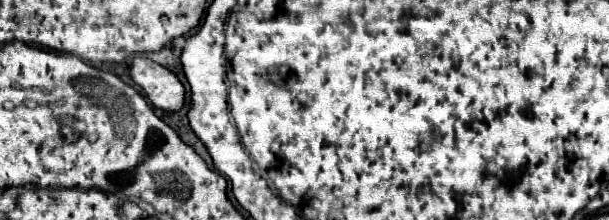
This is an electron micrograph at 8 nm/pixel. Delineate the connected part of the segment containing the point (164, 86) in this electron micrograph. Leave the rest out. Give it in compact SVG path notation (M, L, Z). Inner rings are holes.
M136 57L132 61L132 79L146 91L146 97L154 107L162 111L180 111L184 107L186 89L166 67L146 57Z

